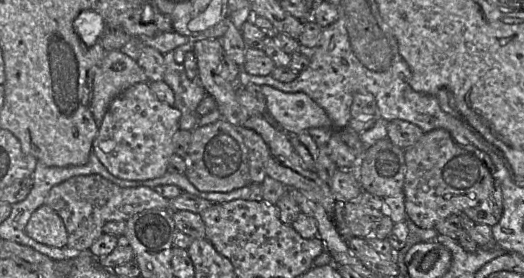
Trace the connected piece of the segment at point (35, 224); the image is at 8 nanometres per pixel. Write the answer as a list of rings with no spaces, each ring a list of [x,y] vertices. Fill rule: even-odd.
[[[47,205],[36,209],[25,227],[33,240],[55,248],[67,246],[68,233],[61,217]]]

